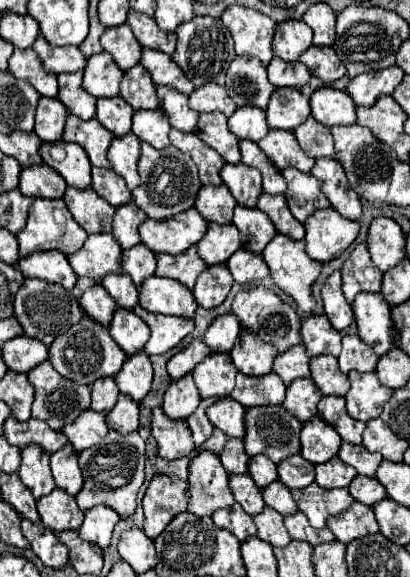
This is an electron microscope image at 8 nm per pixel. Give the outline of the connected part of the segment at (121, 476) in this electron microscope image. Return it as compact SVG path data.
M110 430L100 446L92 446L80 452L78 460L84 474L84 486L76 494L78 508L86 512L102 504L118 512L120 518L130 518L136 512L136 498L138 498L140 486L144 484L144 466L146 466L146 448L138 432L130 436L122 436Z

